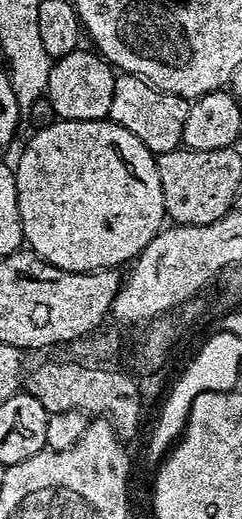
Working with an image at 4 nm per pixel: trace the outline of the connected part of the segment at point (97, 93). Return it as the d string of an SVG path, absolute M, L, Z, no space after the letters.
M78 47L54 60L51 67L47 98L54 114L62 121L104 121L111 111L115 70L100 53L89 49Z

